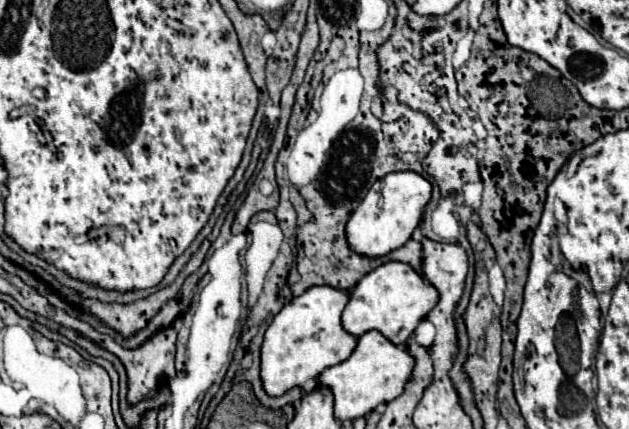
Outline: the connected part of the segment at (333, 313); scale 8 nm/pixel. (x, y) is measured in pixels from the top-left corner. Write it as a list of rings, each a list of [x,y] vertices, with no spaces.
[[[328,285],[310,287],[284,305],[272,319],[260,347],[260,379],[270,397],[280,397],[292,387],[306,387],[306,383],[314,381],[326,367],[338,365],[352,355],[358,339],[346,333],[340,323],[346,303],[346,291]]]

